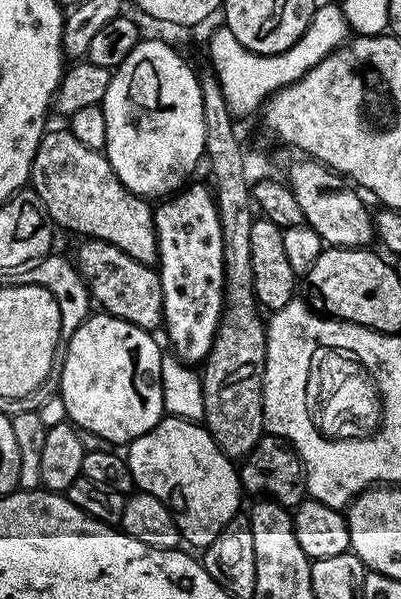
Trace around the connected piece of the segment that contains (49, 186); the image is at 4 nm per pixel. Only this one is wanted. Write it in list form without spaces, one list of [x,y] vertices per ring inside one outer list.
[[[48,129],[44,133],[31,165],[29,186],[41,200],[41,204],[45,204],[52,223],[60,231],[72,230],[75,234],[83,234],[79,236],[84,239],[100,238],[102,242],[113,244],[113,248],[121,248],[125,256],[133,256],[133,260],[146,266],[155,266],[158,263],[159,249],[152,203],[146,197],[125,188],[125,184],[117,180],[117,172],[113,172],[106,153],[85,148],[85,144],[81,144],[81,140],[77,140],[77,136],[73,136],[70,129]]]

